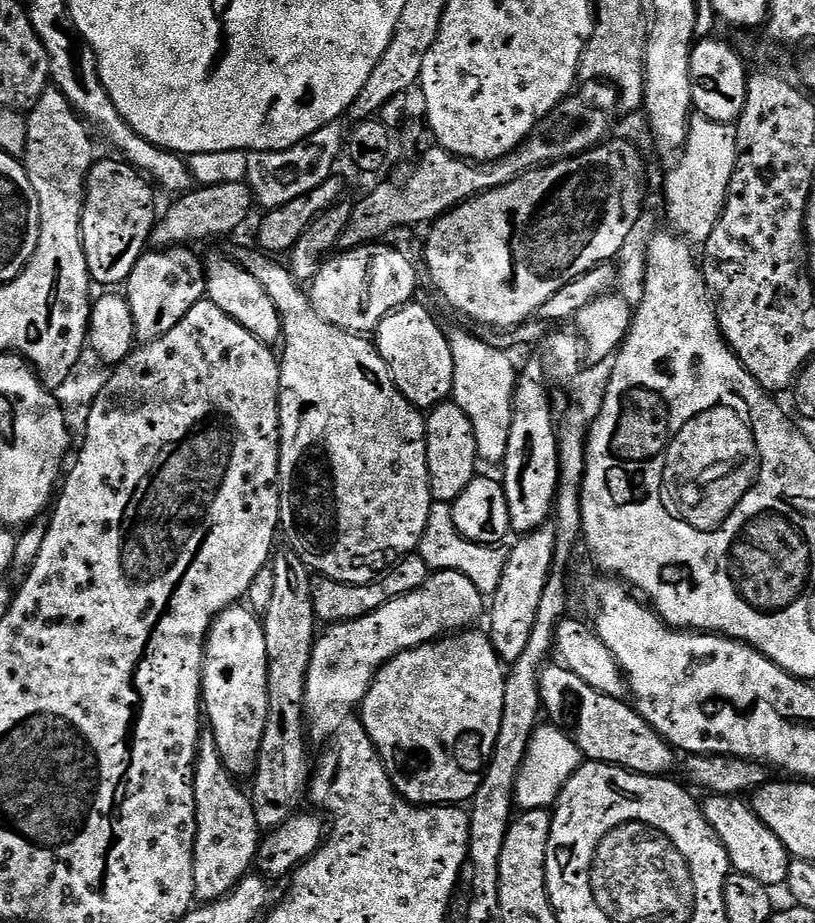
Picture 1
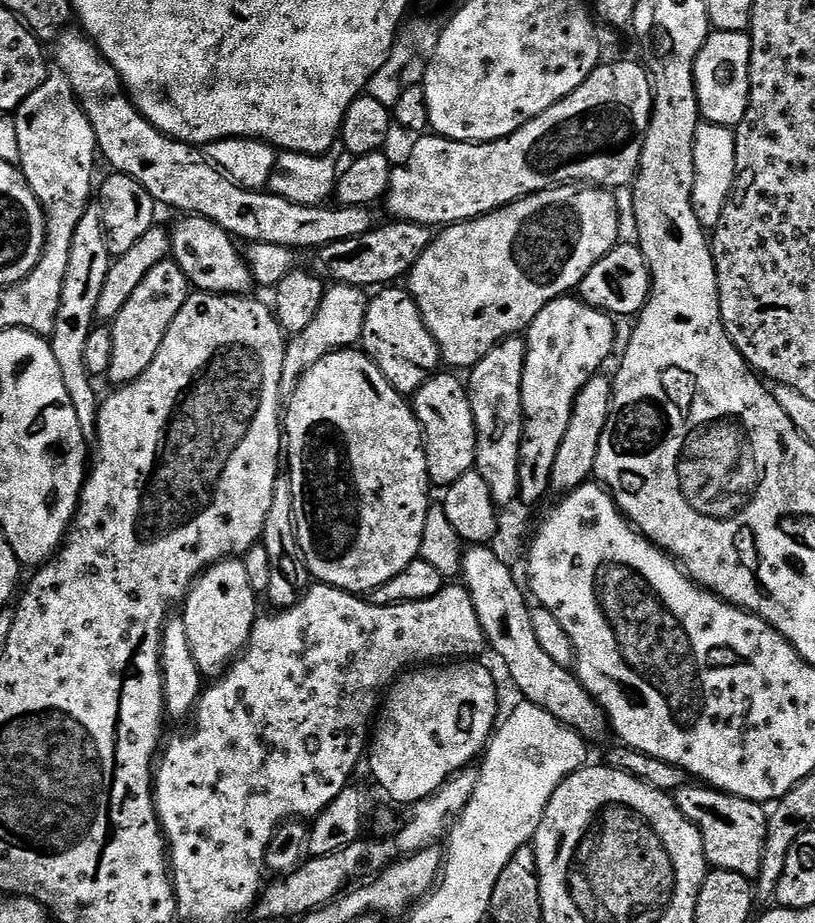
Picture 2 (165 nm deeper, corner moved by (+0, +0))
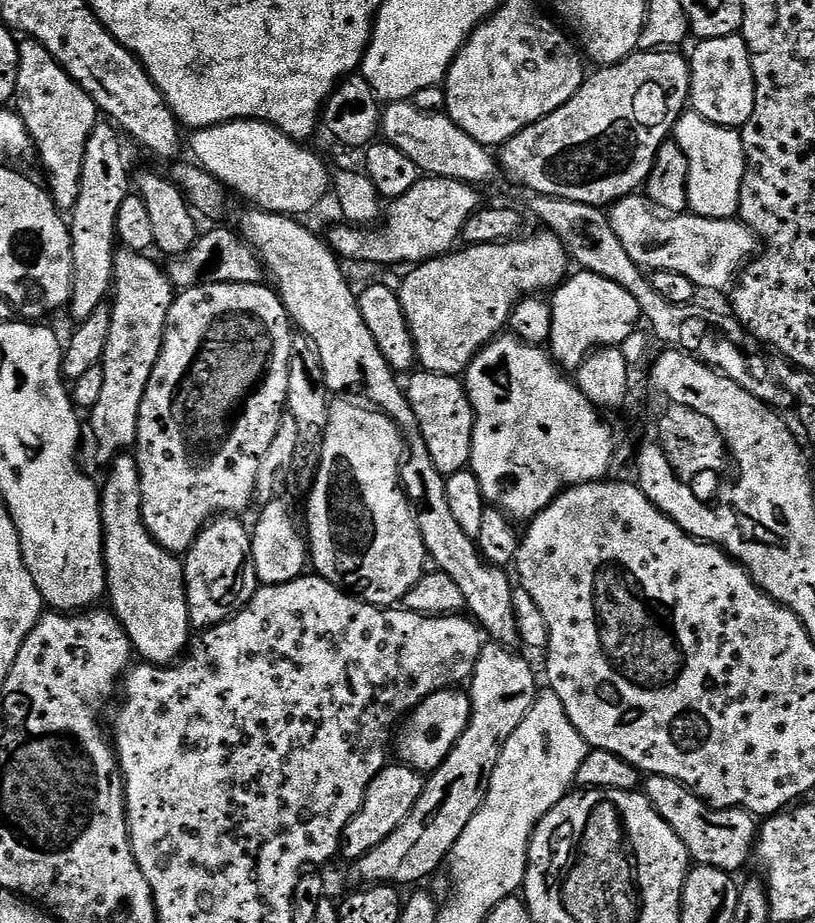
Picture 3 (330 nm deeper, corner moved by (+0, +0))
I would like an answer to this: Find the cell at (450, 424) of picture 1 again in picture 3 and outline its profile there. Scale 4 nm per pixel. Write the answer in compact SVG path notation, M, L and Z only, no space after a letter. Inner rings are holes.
M420 370L412 378L406 384L406 395L416 415L418 435L424 439L434 466L445 478L465 471L472 454L472 403L468 401L467 388L457 377L437 372Z

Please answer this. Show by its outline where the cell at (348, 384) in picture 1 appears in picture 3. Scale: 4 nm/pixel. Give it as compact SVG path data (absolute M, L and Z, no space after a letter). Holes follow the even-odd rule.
M348 398L337 400L340 401L326 412L322 429L324 437L320 440L320 461L316 464L312 489L308 492L306 543L310 564L315 575L329 580L348 595L367 604L377 604L379 608L390 608L399 605L407 592L424 577L424 560L426 564L429 559L416 525L415 511L400 487L400 466L406 455L406 440L383 412L361 406Z

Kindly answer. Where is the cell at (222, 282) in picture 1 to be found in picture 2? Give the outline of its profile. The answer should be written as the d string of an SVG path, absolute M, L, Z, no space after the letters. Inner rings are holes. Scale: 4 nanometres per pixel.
M191 214L180 218L176 225L171 225L171 259L186 274L189 285L198 292L211 292L217 296L243 296L251 293L254 281L248 263L238 247L237 241L222 230L214 221L204 216Z

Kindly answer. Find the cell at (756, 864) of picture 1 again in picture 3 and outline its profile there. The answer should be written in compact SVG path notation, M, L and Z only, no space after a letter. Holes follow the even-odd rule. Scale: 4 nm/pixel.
M648 776L642 784L643 795L658 810L658 814L682 838L689 857L696 864L714 866L729 874L743 866L754 852L758 838L758 824L751 812L743 808L711 808L694 795L685 784L665 776Z

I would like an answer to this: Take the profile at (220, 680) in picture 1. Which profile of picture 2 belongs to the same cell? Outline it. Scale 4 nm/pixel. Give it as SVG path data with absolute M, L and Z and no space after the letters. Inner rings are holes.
M243 559L220 560L200 573L182 601L182 619L186 626L186 638L190 638L190 650L194 654L194 662L198 662L201 677L223 677L233 661L244 651L258 619L256 600L258 593L254 586L250 586L250 577L246 575Z

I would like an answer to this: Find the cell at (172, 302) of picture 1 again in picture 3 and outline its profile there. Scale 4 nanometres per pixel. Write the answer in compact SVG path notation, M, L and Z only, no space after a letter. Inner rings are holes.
M127 250L117 251L112 257L111 283L114 285L114 291L110 296L110 328L102 361L102 392L98 394L96 405L87 413L87 439L82 444L83 459L85 456L92 464L98 463L99 460L105 459L104 461L107 461L109 458L115 457L117 453L124 450L127 444L129 447L133 443L136 415L140 413L140 403L144 397L146 386L150 382L152 368L160 356L160 341L164 338L166 318L174 299L174 287L168 280L165 269L161 265L159 268L154 261L147 260L148 258L143 252Z

